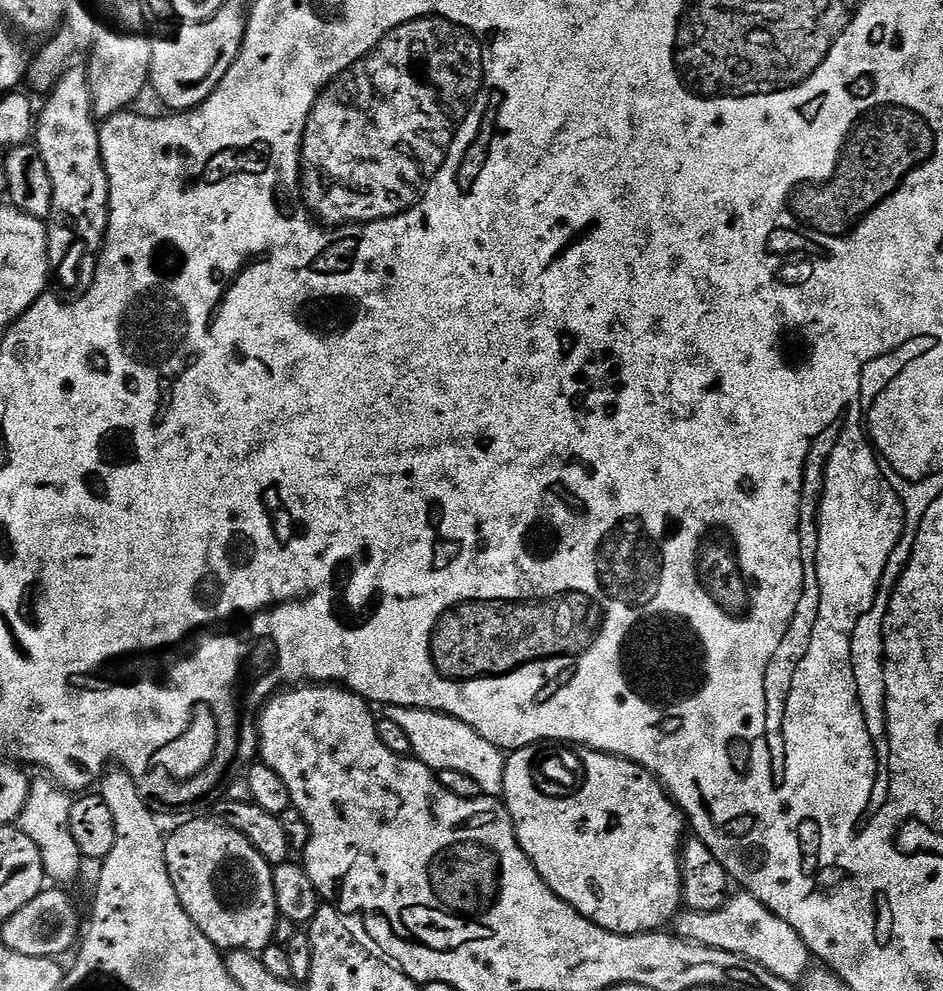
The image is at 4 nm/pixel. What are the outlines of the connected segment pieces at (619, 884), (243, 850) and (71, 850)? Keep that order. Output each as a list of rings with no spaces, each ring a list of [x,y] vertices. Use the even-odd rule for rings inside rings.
[[[545,742],[515,749],[505,759],[504,765],[506,774],[504,775],[502,803],[512,816],[512,824],[516,827],[516,837],[522,850],[528,855],[530,862],[546,882],[546,886],[550,886],[550,890],[554,890],[558,898],[562,898],[590,922],[623,936],[664,930],[675,921],[681,911],[684,898],[684,878],[680,874],[680,857],[682,845],[686,840],[686,835],[684,836],[686,817],[671,796],[665,792],[664,785],[652,773],[647,772],[642,765],[634,763],[633,760],[624,760],[620,756],[610,755],[609,752],[598,752],[595,748],[569,746],[564,742]]]
[[[209,818],[209,820],[188,820],[181,828],[176,828],[173,832],[170,832],[170,835],[165,839],[164,861],[168,867],[170,878],[174,882],[174,890],[178,894],[178,898],[182,902],[186,914],[190,914],[190,918],[198,926],[198,930],[202,930],[202,934],[206,934],[206,938],[210,938],[210,942],[214,947],[221,950],[243,950],[245,952],[260,954],[273,943],[276,921],[281,918],[278,906],[274,902],[273,865],[268,864],[266,858],[262,858],[262,854],[258,854],[258,850],[254,850],[254,846],[249,840],[242,834],[238,834],[238,830],[234,830],[230,826],[220,823],[220,821],[215,818]]]
[[[33,779],[29,783],[26,806],[20,815],[18,827],[26,834],[26,838],[30,838],[30,842],[34,842],[34,846],[38,846],[45,877],[57,885],[68,886],[64,884],[70,883],[79,874],[82,865],[78,842],[74,842],[74,834],[70,834],[73,797],[51,779],[43,779]]]

